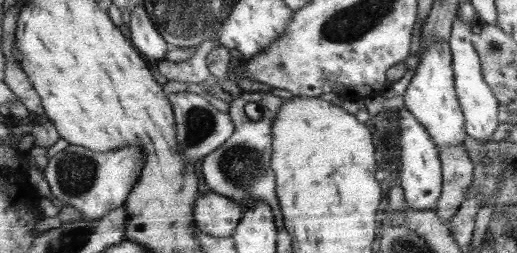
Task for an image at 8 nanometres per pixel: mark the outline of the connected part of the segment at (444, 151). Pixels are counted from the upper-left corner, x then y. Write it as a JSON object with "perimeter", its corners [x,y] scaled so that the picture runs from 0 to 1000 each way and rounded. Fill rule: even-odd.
{"perimeter":[[[897,569],[857,577],[849,589],[849,621],[855,628],[857,751],[841,822],[843,846],[867,889],[899,791],[901,755],[917,704],[919,656]]]}

